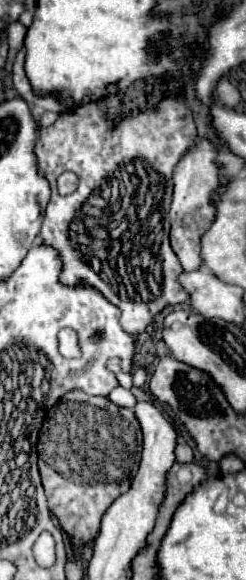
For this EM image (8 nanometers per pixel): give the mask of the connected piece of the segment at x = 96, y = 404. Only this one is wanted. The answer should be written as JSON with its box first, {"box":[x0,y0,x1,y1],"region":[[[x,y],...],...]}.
{"box":[37,390,141,548],"region":[[[73,390],[65,394],[47,414],[47,420],[41,426],[37,454],[39,454],[39,472],[45,488],[45,496],[49,502],[49,510],[57,516],[61,528],[71,538],[75,548],[85,548],[93,542],[99,532],[99,522],[105,510],[125,494],[139,470],[141,460],[141,426],[131,408],[115,406],[107,398],[87,396],[81,390]]]}

